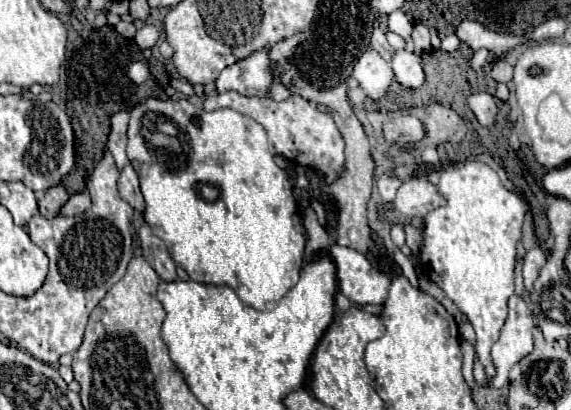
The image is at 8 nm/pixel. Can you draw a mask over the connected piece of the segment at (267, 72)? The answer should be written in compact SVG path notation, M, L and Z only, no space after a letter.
M261 48L223 70L215 82L217 92L235 90L243 96L265 98L271 84L275 82L271 66L273 62L269 58L269 48Z

